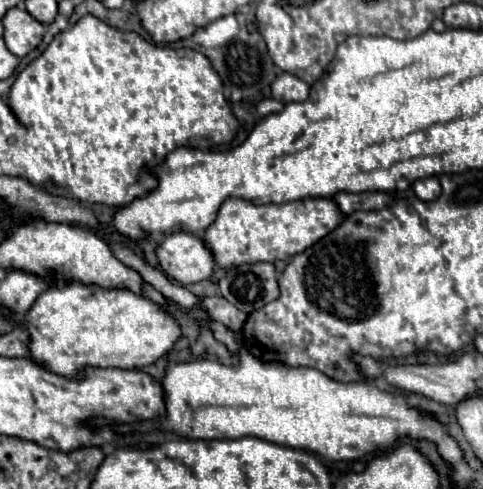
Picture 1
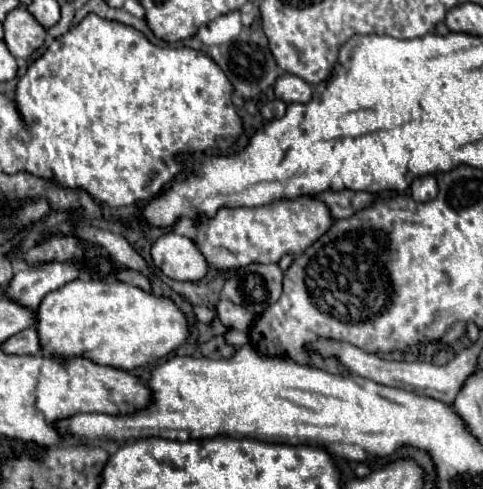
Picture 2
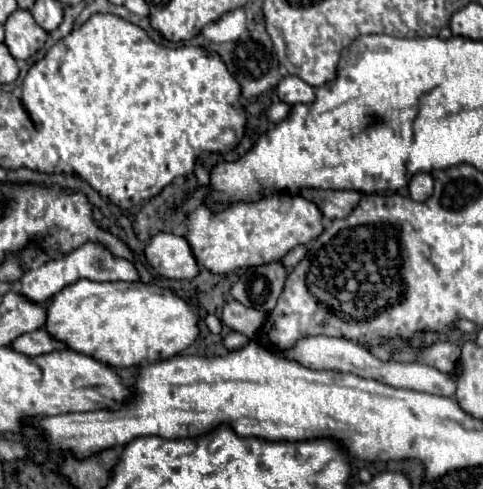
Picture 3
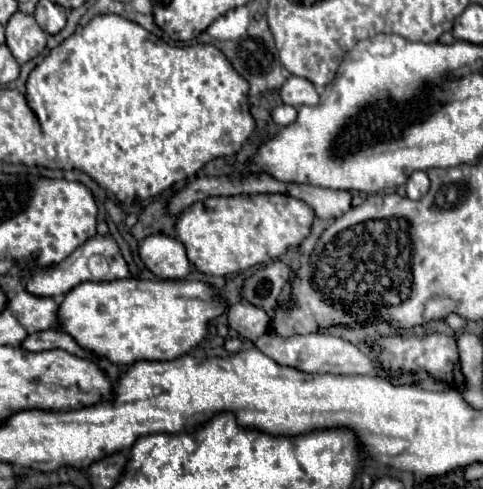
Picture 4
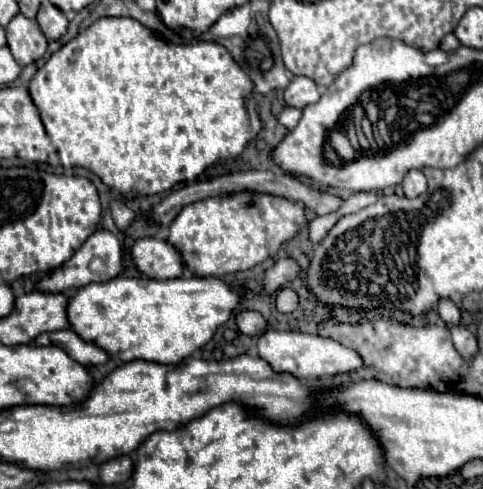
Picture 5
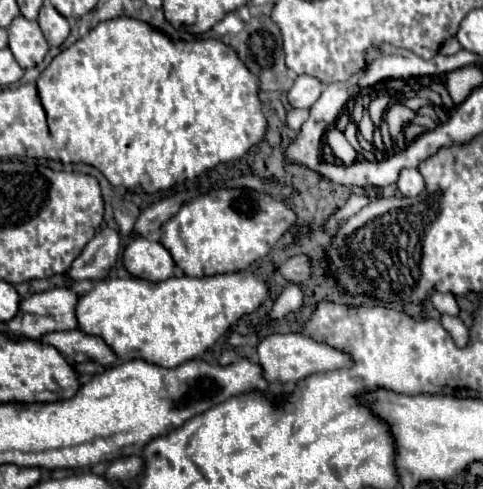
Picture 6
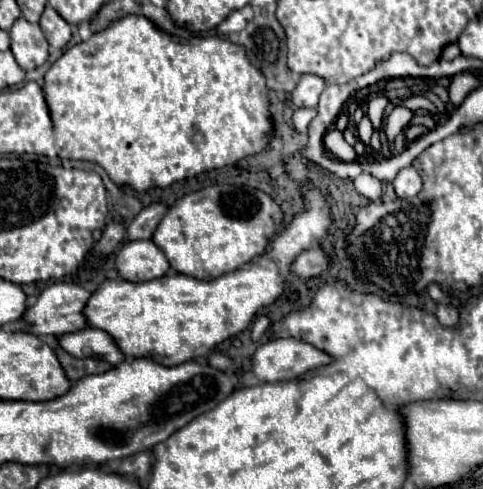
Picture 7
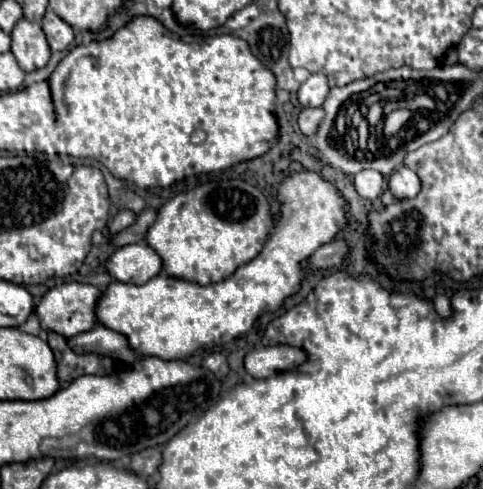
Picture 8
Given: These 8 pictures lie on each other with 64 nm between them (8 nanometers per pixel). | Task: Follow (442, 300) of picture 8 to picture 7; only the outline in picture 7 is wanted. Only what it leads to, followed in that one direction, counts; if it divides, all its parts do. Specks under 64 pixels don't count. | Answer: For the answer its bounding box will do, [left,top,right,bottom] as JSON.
[436,304,460,328]

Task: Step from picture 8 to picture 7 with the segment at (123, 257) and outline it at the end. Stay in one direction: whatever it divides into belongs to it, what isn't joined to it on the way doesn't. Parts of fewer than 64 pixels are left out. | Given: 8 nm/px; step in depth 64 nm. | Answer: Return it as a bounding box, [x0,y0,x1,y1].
[116,240,170,282]

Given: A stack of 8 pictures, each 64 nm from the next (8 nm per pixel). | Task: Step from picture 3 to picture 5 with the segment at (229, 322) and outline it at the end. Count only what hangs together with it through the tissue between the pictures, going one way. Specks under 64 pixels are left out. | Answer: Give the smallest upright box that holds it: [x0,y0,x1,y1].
[236,310,266,336]

